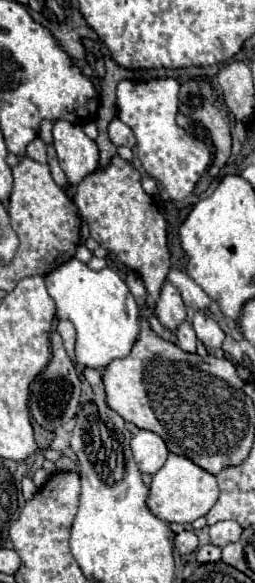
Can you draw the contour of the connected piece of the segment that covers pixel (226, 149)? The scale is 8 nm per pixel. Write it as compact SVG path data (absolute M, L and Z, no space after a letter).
M188 80L180 88L178 96L178 110L186 114L190 120L200 122L204 128L208 128L216 154L214 162L210 166L210 176L218 176L220 168L228 162L230 150L232 150L232 138L230 138L230 124L222 118L220 110L216 108L216 98L206 80Z

